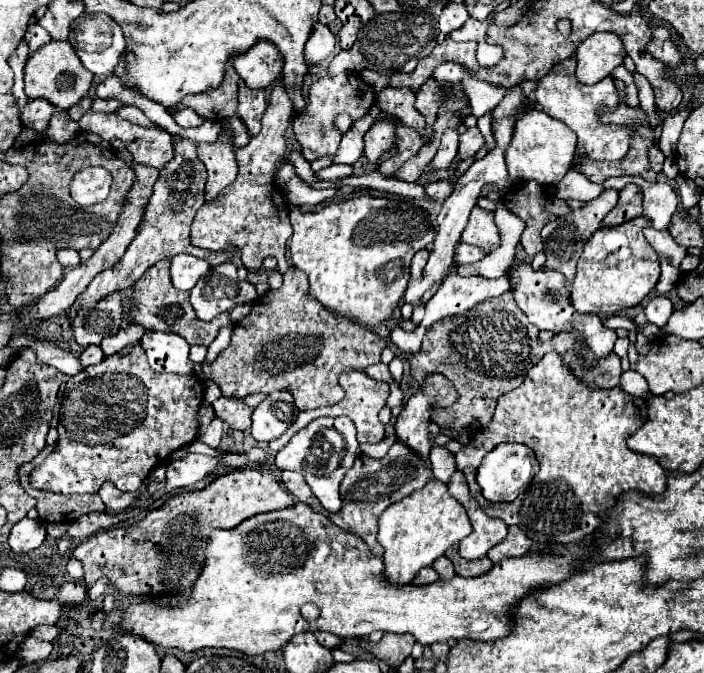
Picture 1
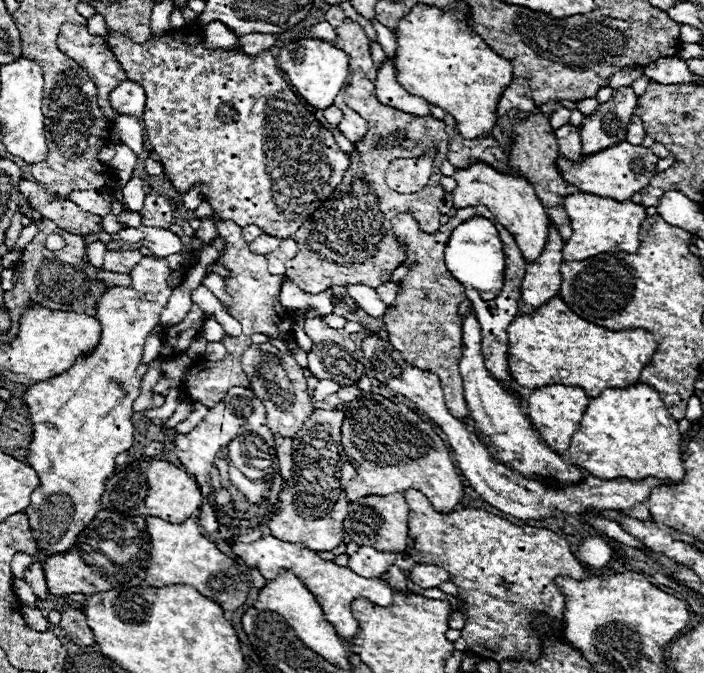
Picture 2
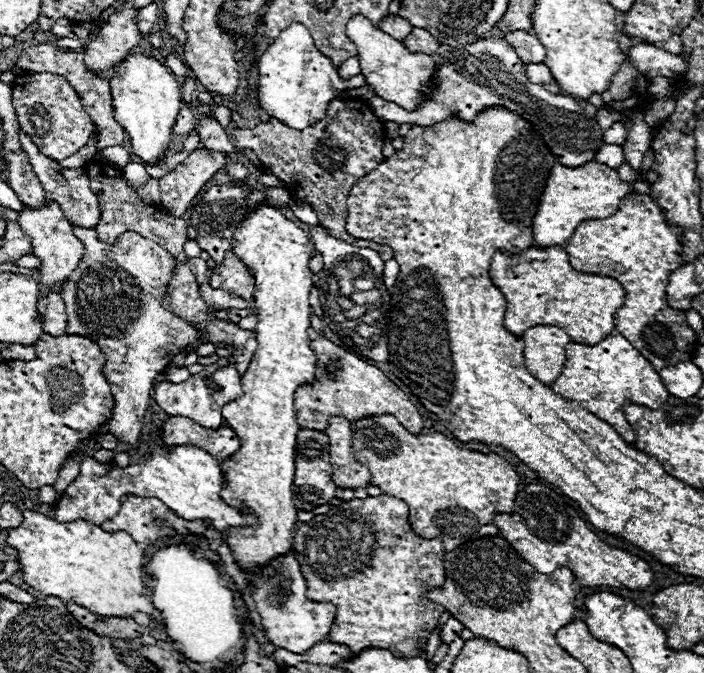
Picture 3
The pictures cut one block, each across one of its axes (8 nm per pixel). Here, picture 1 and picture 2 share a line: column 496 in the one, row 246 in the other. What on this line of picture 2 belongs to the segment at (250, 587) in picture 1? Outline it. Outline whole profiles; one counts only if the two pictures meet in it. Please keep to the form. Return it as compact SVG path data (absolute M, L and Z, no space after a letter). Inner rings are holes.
M576 192L566 198L566 212L572 226L572 236L566 240L562 252L564 260L586 260L590 256L614 250L614 252L636 252L640 246L640 222L646 218L644 206L628 202L616 202L586 192Z

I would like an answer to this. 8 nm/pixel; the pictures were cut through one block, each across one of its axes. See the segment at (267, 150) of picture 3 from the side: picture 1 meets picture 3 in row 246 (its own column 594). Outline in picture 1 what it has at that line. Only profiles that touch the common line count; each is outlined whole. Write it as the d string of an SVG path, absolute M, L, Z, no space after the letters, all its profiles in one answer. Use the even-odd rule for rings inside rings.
M512 292L490 298L466 314L444 318L432 324L424 334L418 354L410 354L410 374L420 386L430 372L438 372L452 380L458 392L458 400L452 406L434 408L430 418L442 428L462 430L474 420L480 420L480 424L486 426L492 420L496 400L512 388L512 382L522 382L524 374L548 352L560 353L565 365L569 367L570 352L578 352L579 355L573 360L575 369L572 371L588 388L618 386L622 368L620 358L614 352L606 360L594 360L593 352L573 330L557 334L548 342L538 342L538 328L526 320L524 312L516 306Z

